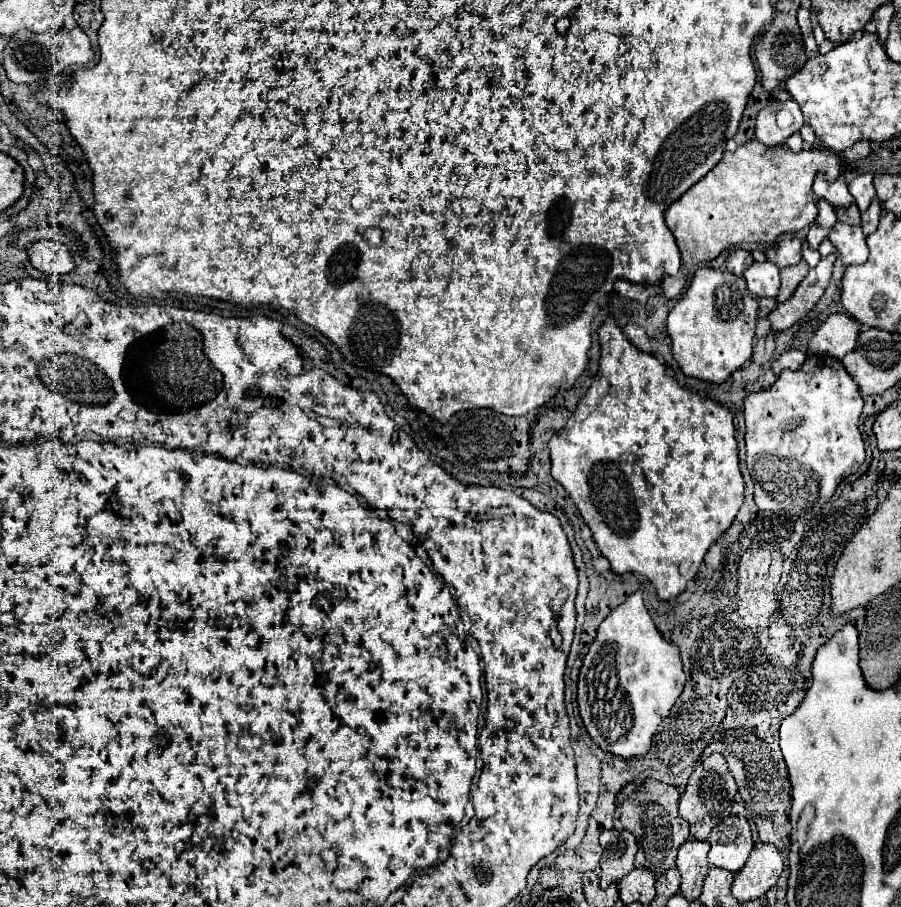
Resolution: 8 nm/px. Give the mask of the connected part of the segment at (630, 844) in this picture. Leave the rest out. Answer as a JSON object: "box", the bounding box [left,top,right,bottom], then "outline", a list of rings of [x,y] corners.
{"box":[600,829,638,887],"outline":[[[608,829],[600,835],[600,847],[600,885],[608,887],[612,881],[620,881],[634,869],[634,855],[638,851],[636,837],[626,829]]]}

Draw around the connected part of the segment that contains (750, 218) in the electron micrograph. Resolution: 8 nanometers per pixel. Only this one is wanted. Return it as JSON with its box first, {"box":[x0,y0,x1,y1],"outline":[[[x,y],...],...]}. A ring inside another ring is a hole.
{"box":[666,141,840,277],"outline":[[[748,141],[740,145],[734,153],[726,151],[720,165],[708,173],[700,183],[696,183],[688,193],[684,193],[666,211],[666,225],[674,233],[680,255],[682,269],[690,277],[690,269],[716,259],[724,249],[736,247],[740,243],[764,243],[772,245],[782,233],[794,233],[808,227],[816,217],[816,203],[810,199],[810,189],[814,173],[822,171],[832,181],[840,175],[840,161],[834,153],[822,149],[802,149],[798,153],[786,151],[784,147],[764,147],[758,141]]]}

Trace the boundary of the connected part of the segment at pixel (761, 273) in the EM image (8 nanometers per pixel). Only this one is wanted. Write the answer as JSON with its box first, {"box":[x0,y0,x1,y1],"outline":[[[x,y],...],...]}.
{"box":[744,263,780,297],"outline":[[[754,263],[744,271],[748,291],[758,297],[776,297],[780,289],[780,267],[774,263]]]}

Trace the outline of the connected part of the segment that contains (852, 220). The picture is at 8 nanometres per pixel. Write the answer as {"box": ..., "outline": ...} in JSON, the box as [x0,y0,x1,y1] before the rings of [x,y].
{"box":[836,203,860,225],"outline":[[[852,203],[850,209],[848,207],[846,209],[838,209],[836,215],[838,215],[838,221],[844,221],[848,225],[860,225],[860,209],[856,207],[856,203]]]}

